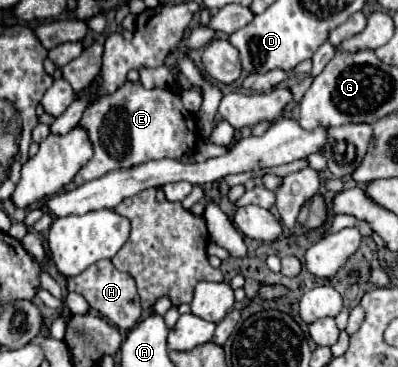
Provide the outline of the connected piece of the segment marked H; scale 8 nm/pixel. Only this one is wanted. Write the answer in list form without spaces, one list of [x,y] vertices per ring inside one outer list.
[[[100,260],[100,262],[92,264],[88,270],[84,270],[82,274],[66,278],[66,286],[68,286],[70,292],[78,292],[80,296],[84,296],[86,302],[90,304],[90,308],[98,310],[102,316],[106,316],[120,330],[134,328],[138,324],[140,316],[142,316],[140,298],[138,298],[136,284],[134,284],[132,276],[116,270],[110,260]]]

